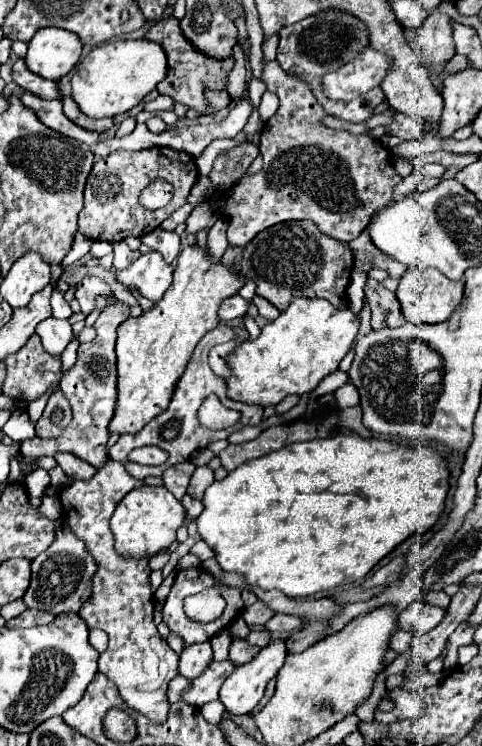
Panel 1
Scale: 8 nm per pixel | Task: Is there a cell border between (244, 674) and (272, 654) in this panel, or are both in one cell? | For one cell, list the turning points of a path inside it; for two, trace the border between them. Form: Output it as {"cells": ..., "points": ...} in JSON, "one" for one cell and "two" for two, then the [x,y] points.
{"cells":"one","points":[[258,665]]}

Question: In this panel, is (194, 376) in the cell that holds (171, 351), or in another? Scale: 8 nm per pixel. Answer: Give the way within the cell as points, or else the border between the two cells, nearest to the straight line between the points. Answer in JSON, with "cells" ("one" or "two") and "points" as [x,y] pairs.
{"cells":"two","points":[[168,406],[174,386],[177,384],[178,378],[181,378],[181,375],[185,372],[185,367],[197,343],[206,334],[209,334]]}

